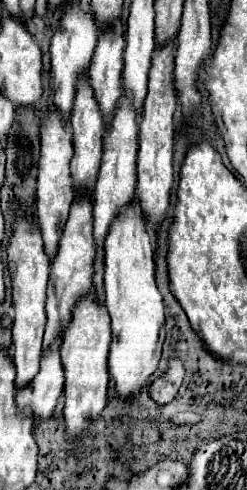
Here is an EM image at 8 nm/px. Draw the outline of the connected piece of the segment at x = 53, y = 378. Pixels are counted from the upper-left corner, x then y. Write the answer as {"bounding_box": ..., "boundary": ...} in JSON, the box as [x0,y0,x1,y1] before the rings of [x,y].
{"bounding_box":[16,340,62,420],"boundary":[[[54,340],[54,344],[50,344],[50,348],[46,348],[46,352],[42,354],[42,364],[40,364],[40,372],[38,376],[34,376],[34,380],[30,380],[30,384],[26,384],[26,388],[22,388],[22,392],[16,392],[16,402],[20,408],[32,408],[36,420],[48,420],[52,410],[56,408],[58,396],[62,394],[62,360],[60,360],[60,344],[62,340]]]}

